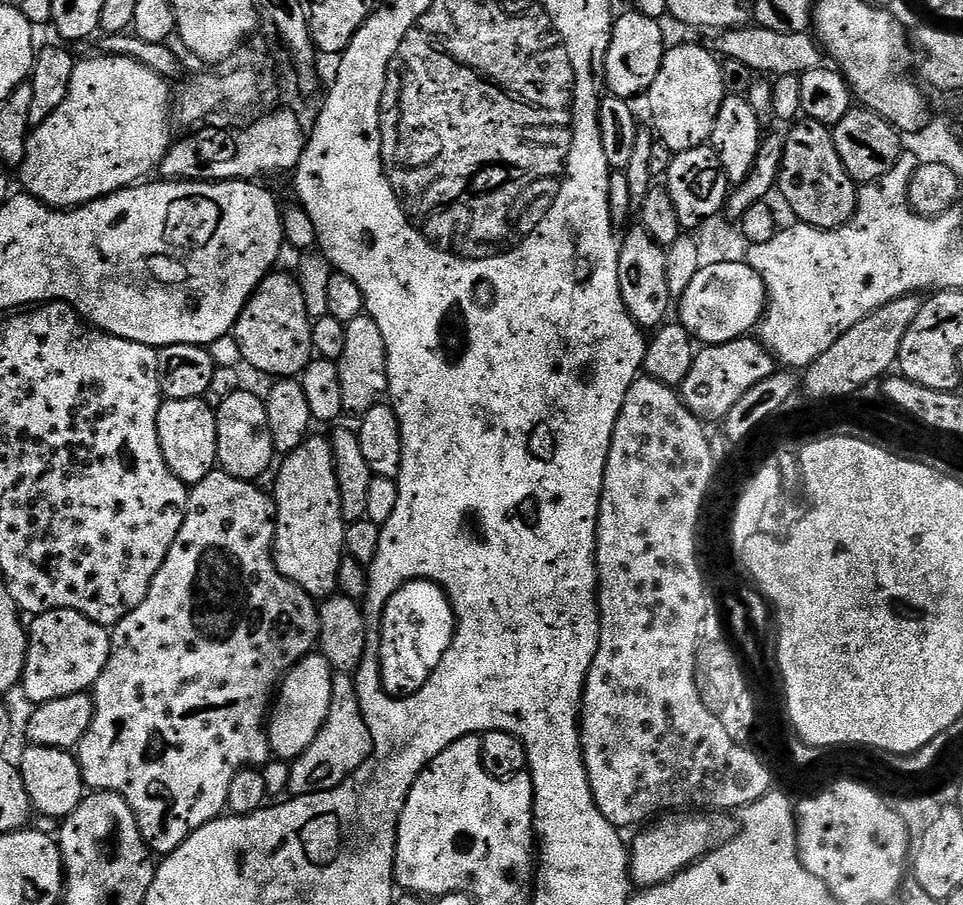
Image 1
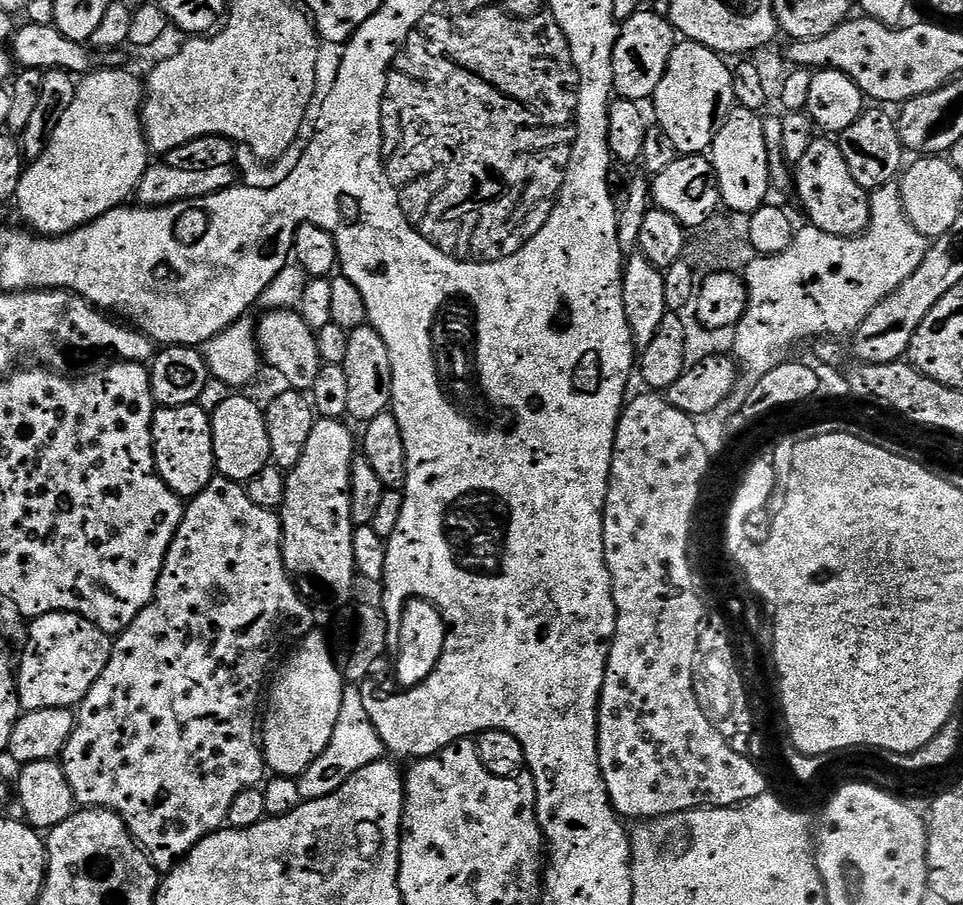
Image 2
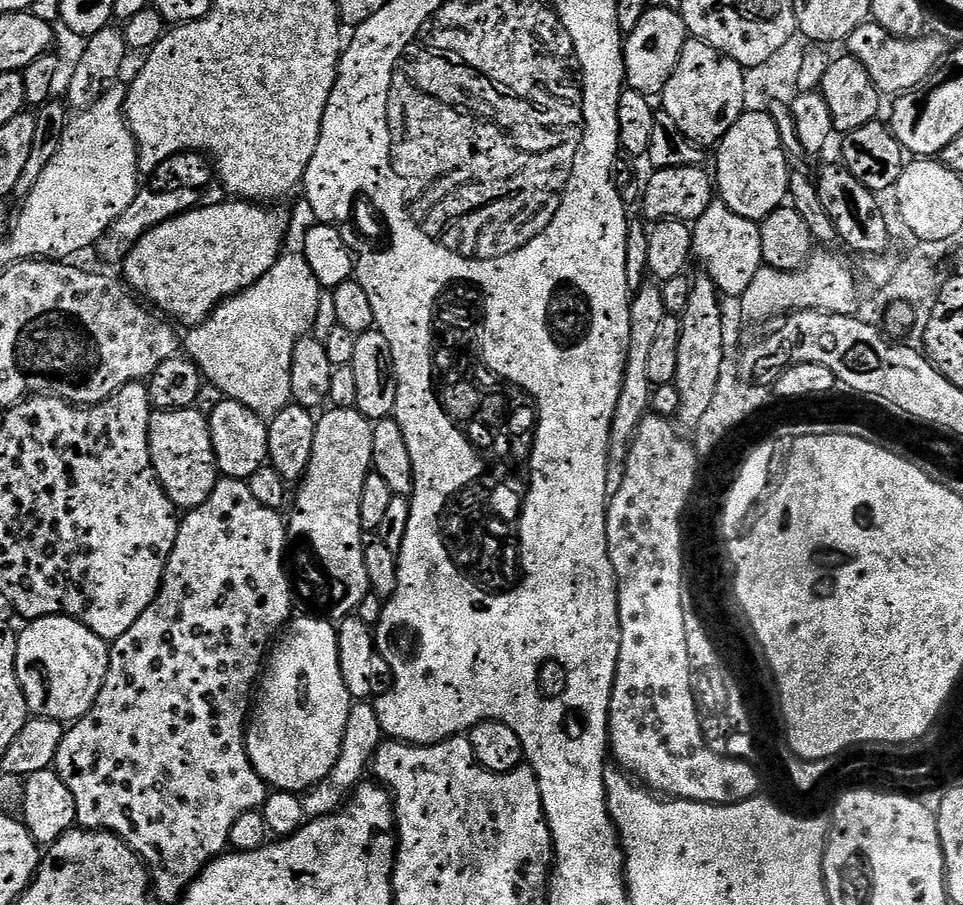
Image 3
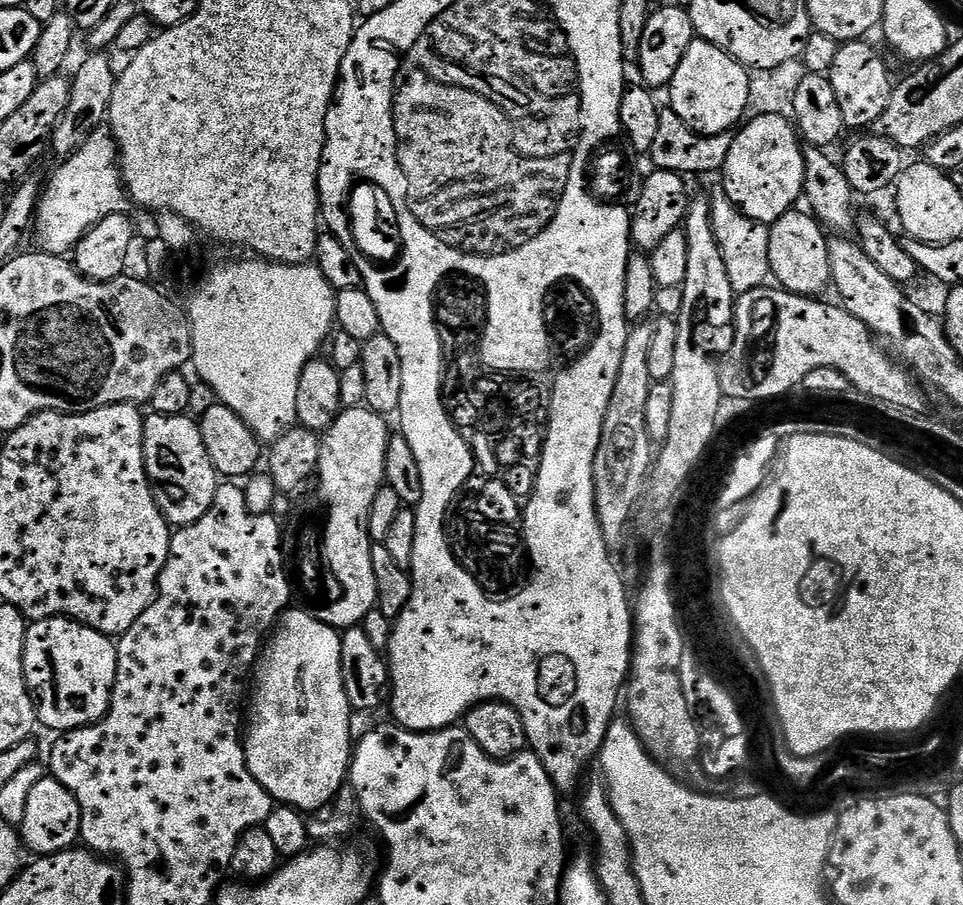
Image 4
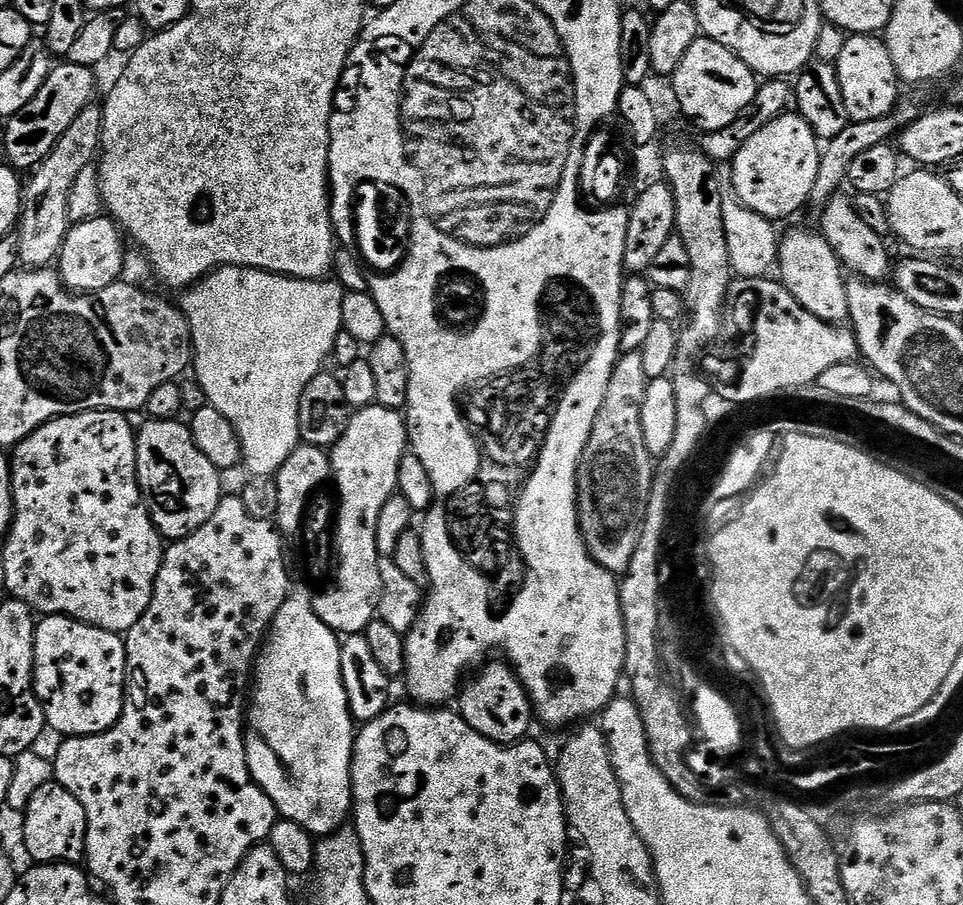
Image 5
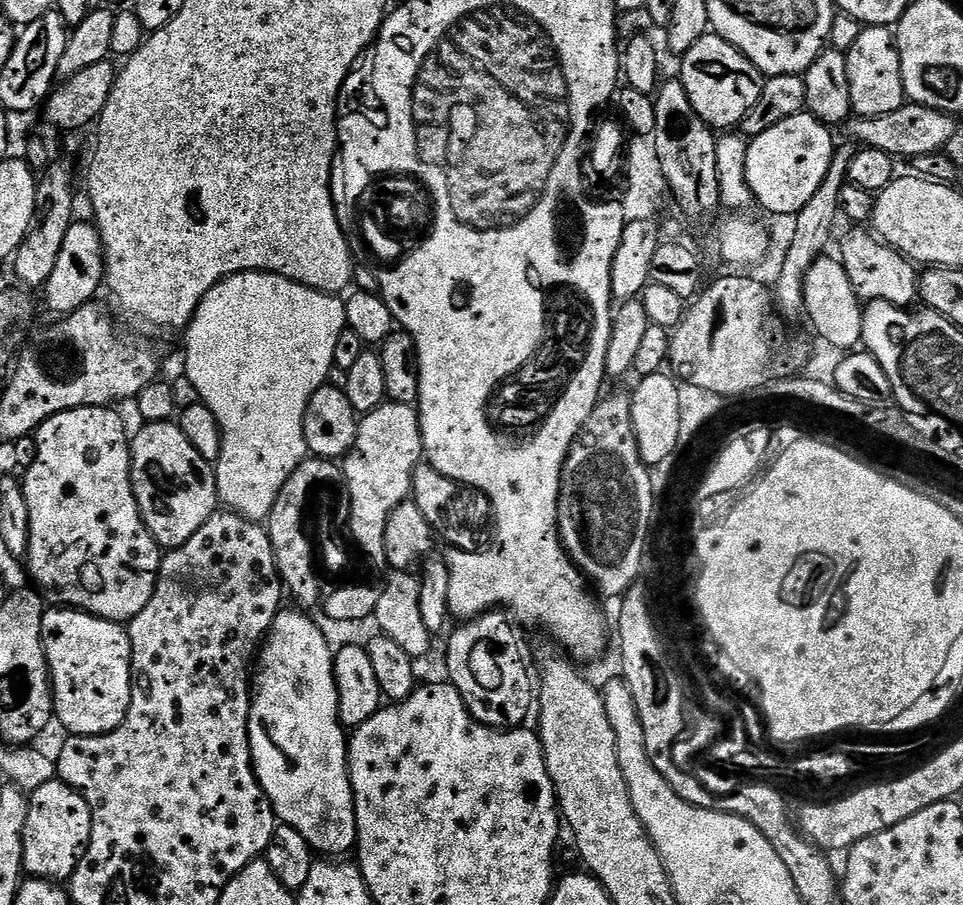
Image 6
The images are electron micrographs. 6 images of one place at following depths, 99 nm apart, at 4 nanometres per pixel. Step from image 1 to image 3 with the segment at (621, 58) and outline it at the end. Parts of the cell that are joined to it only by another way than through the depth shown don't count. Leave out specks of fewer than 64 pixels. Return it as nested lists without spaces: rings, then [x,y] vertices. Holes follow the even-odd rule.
[[[665,6],[649,7],[648,12],[642,14],[642,22],[638,22],[638,26],[634,26],[634,30],[627,33],[624,41],[624,78],[627,87],[649,98],[659,97],[674,66],[678,66],[682,46],[688,39],[690,33],[679,11]]]

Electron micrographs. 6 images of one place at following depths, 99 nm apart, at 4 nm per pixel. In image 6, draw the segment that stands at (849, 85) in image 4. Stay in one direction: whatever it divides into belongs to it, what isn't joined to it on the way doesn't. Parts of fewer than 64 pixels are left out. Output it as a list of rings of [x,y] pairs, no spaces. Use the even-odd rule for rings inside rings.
[[[861,27],[858,42],[846,53],[846,75],[850,77],[850,102],[857,116],[894,114],[906,102],[902,82],[902,62],[896,45],[896,34],[891,27]]]

